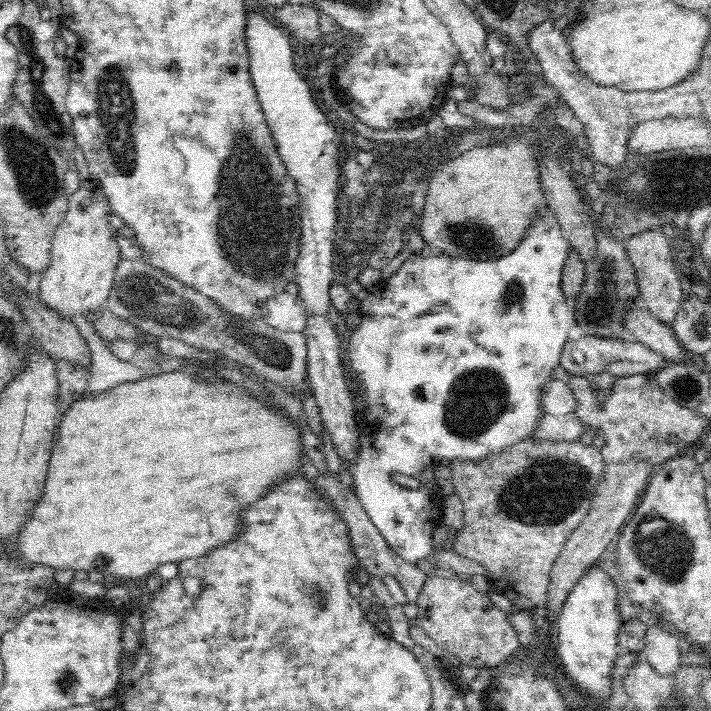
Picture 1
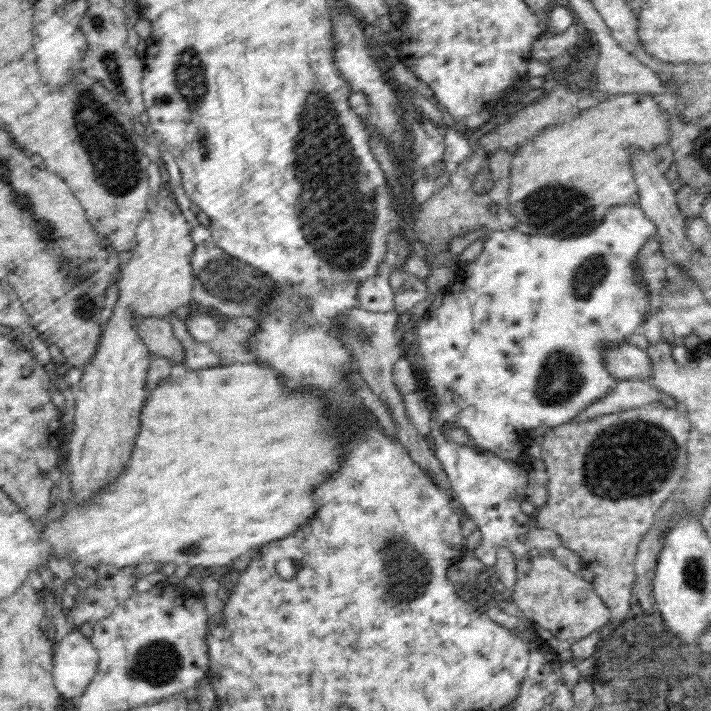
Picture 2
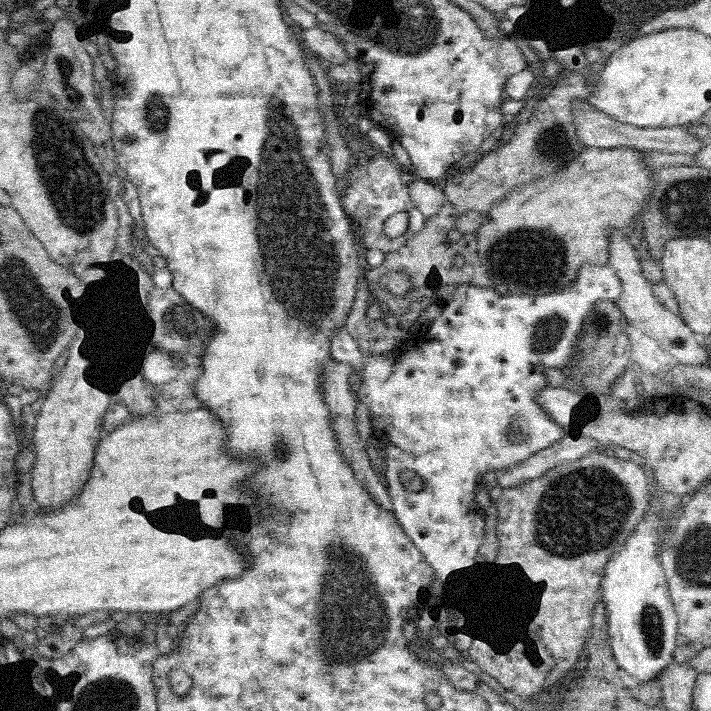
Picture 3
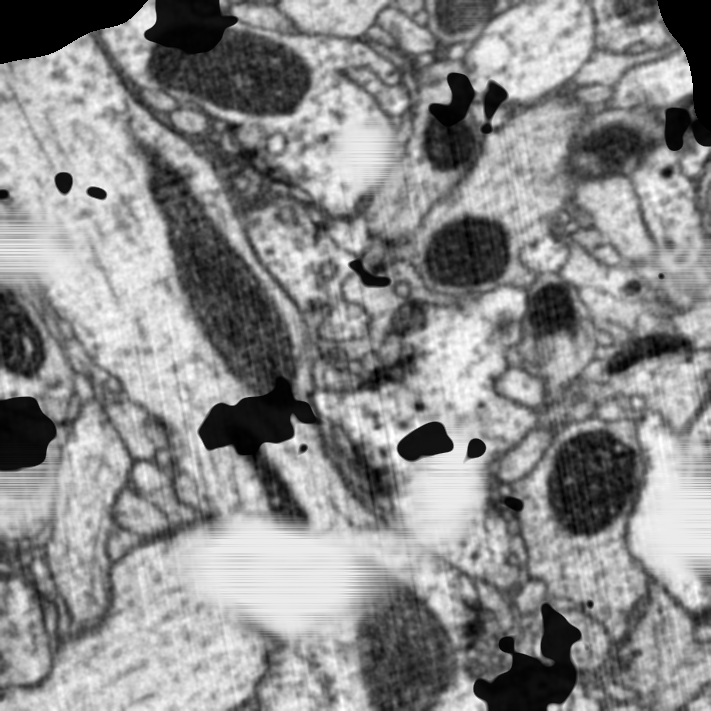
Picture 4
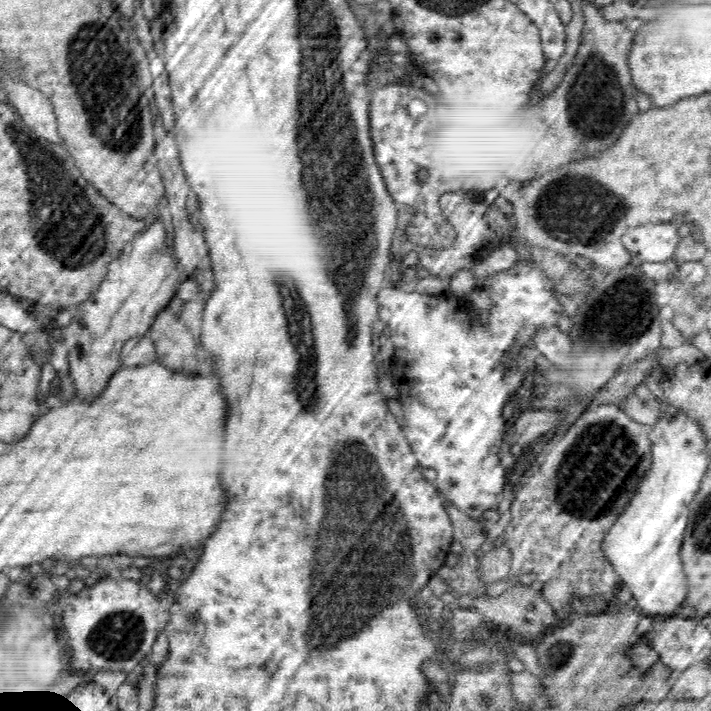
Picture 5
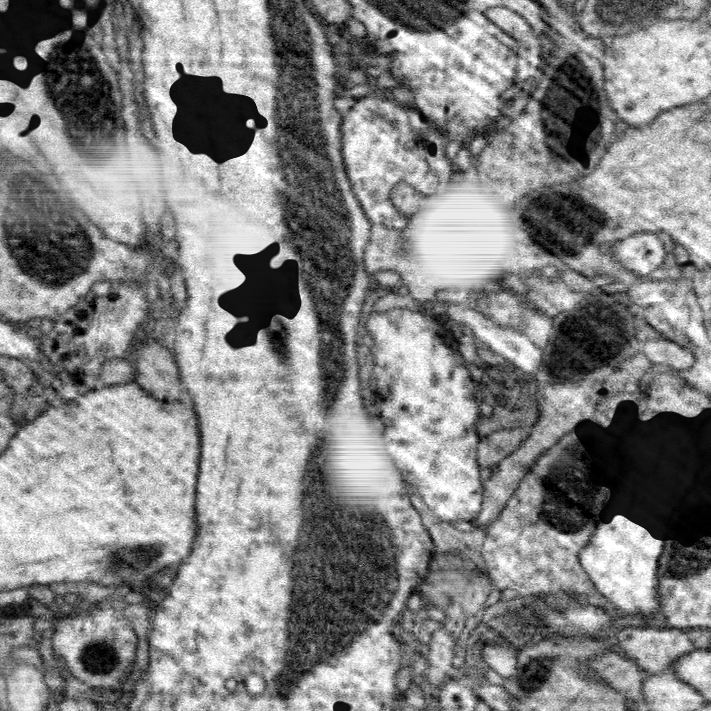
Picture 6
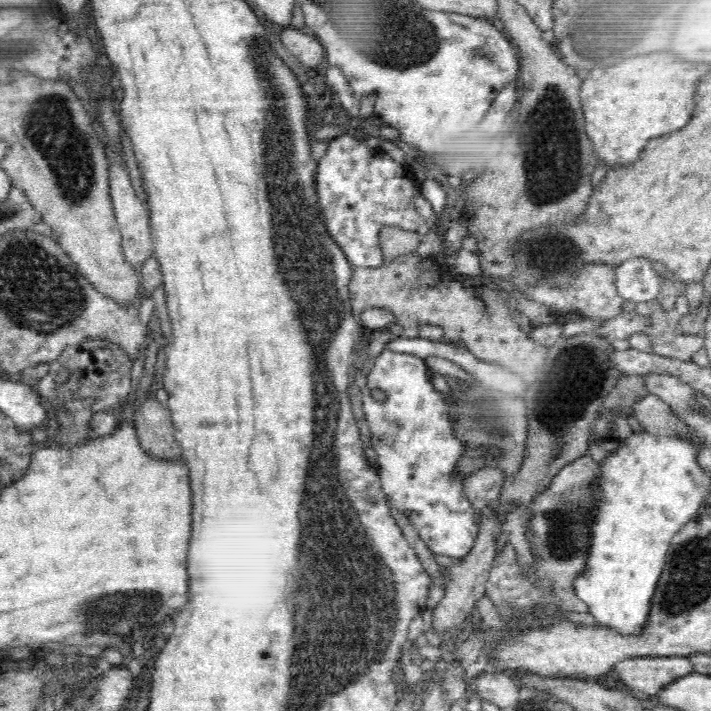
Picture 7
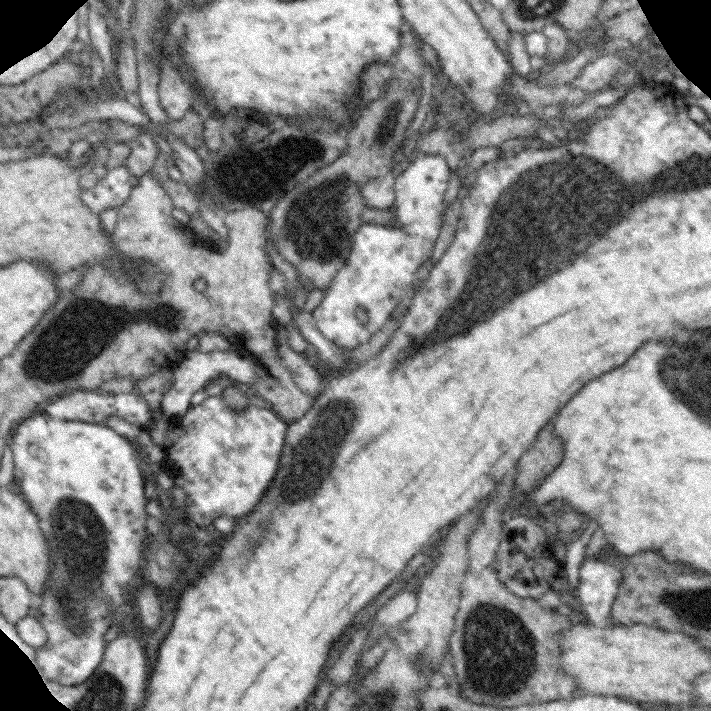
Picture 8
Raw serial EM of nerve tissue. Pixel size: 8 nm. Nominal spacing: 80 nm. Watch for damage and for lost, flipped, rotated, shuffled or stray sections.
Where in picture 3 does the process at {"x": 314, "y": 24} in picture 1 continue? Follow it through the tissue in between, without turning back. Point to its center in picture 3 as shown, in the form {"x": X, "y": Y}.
{"x": 327, "y": 46}

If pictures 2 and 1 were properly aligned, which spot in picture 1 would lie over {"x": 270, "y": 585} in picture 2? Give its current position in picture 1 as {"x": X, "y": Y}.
{"x": 177, "y": 603}

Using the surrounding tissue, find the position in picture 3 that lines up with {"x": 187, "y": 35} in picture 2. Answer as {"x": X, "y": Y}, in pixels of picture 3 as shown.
{"x": 155, "y": 77}

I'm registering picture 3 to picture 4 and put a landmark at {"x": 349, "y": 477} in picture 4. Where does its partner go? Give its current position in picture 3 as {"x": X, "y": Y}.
{"x": 350, "y": 430}

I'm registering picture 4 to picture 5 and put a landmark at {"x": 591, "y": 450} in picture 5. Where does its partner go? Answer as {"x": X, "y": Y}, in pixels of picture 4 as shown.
{"x": 576, "y": 467}

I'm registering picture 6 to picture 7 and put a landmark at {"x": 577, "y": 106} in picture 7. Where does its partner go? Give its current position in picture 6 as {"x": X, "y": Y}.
{"x": 597, "y": 75}

